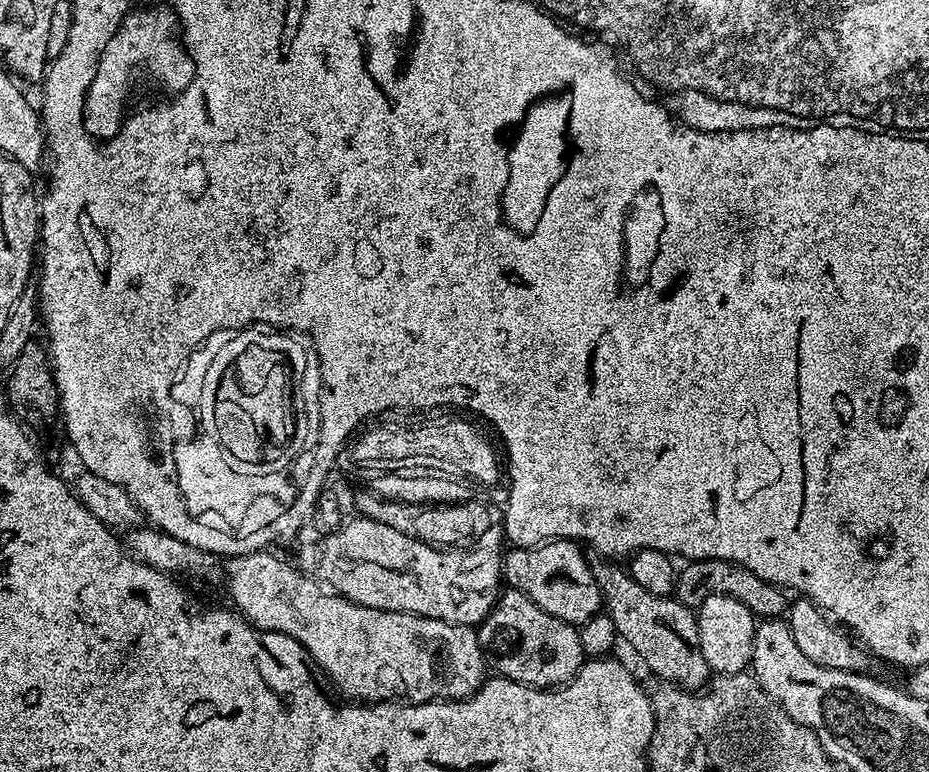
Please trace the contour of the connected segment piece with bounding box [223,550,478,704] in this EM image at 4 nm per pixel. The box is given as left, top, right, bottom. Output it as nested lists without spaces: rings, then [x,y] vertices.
[[[271,551],[251,552],[245,556],[230,556],[223,561],[224,572],[228,575],[228,596],[232,599],[231,607],[235,609],[239,615],[254,628],[261,628],[264,632],[281,632],[290,638],[294,638],[304,647],[308,653],[311,663],[317,669],[321,668],[326,675],[332,679],[332,684],[341,692],[341,697],[347,698],[352,702],[392,702],[400,701],[409,704],[427,704],[430,700],[465,700],[466,686],[460,682],[458,676],[458,666],[454,662],[454,658],[466,658],[464,656],[464,646],[462,642],[478,642],[475,631],[467,624],[447,624],[441,620],[434,618],[426,618],[425,616],[415,616],[414,614],[406,614],[405,612],[387,612],[386,610],[374,610],[370,606],[358,606],[354,602],[350,602],[345,596],[337,596],[331,590],[325,590],[319,583],[315,584],[308,576],[303,576],[296,568],[291,568],[284,560],[279,560],[279,555],[273,554]]]

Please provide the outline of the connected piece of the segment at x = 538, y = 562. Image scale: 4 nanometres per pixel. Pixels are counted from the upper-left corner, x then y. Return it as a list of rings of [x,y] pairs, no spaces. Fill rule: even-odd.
[[[549,540],[543,544],[536,545],[535,548],[517,548],[505,551],[502,556],[502,580],[508,588],[518,590],[534,602],[546,614],[554,614],[554,618],[562,618],[567,624],[581,625],[585,620],[597,615],[602,608],[602,597],[600,588],[596,585],[596,579],[590,564],[584,561],[580,554],[581,545],[567,540]]]

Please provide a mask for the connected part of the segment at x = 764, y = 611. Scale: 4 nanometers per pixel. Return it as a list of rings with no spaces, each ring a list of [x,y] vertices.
[[[693,560],[683,566],[685,568],[681,567],[676,573],[674,598],[687,608],[699,609],[701,602],[711,596],[733,596],[757,618],[780,618],[790,603],[789,597],[784,597],[787,595],[777,585],[758,578],[758,574],[729,560]]]

